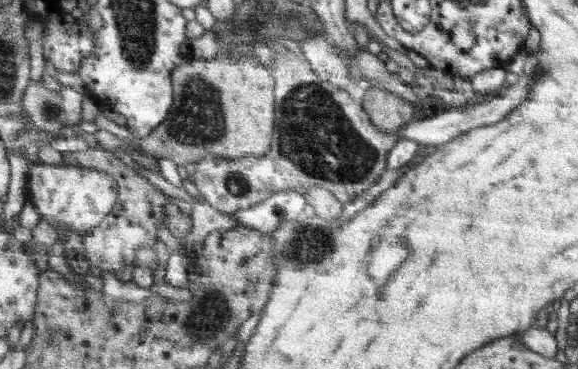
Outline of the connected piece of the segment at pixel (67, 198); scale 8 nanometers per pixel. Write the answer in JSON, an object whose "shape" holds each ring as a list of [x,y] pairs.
{"shape":[[[36,163],[28,175],[28,203],[34,203],[42,213],[42,221],[48,221],[60,233],[60,243],[70,237],[70,231],[80,237],[98,229],[106,217],[114,211],[120,199],[118,179],[106,171],[84,169],[84,167],[66,167],[66,165],[48,165]]]}

